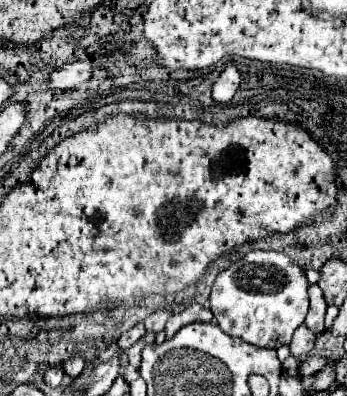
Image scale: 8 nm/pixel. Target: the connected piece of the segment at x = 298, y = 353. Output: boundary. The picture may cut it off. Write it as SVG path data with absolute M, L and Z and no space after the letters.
M300 325L290 341L290 355L296 357L296 359L302 359L306 357L312 347L314 347L314 341L316 341L316 335L306 327L306 325Z

